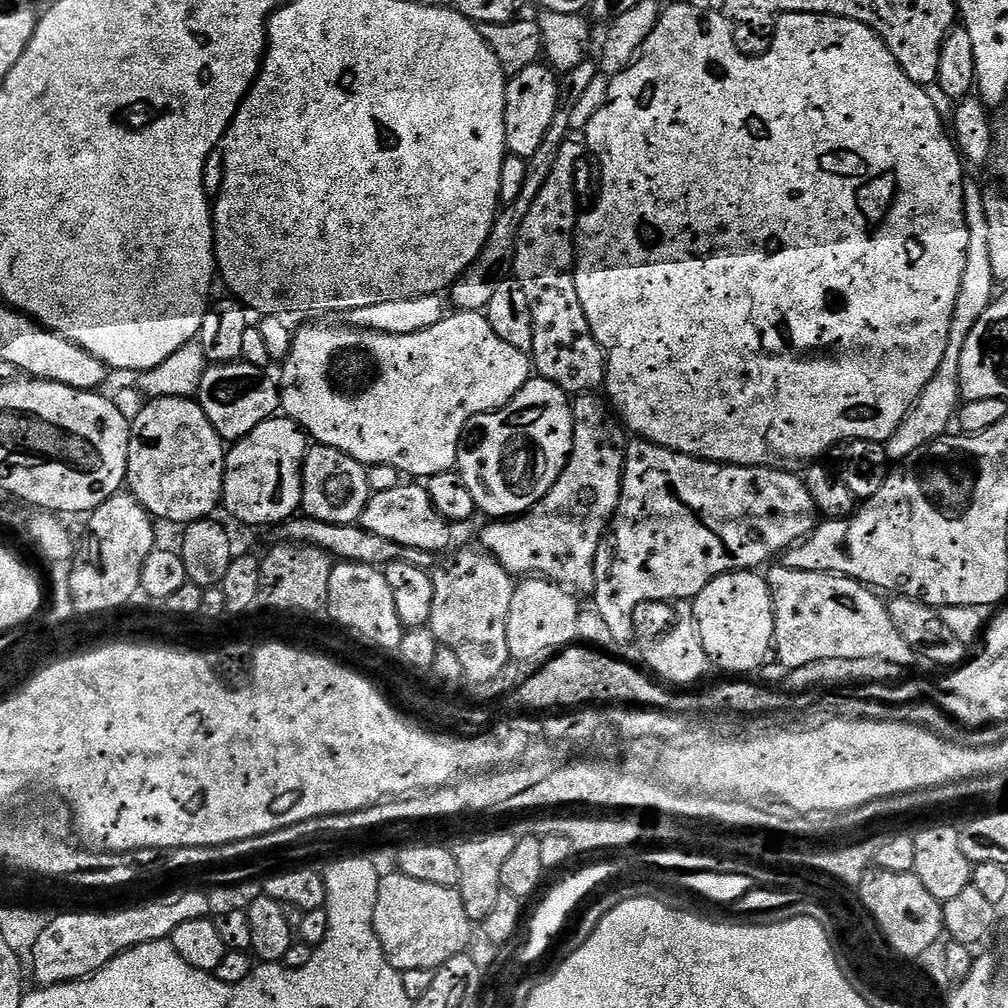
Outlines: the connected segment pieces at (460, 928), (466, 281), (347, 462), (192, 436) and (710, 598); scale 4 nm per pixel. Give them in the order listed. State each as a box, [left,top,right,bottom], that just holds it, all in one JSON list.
[[374,870,474,974],[450,59,600,312],[302,444,370,524],[127,396,226,526],[690,571,774,674]]

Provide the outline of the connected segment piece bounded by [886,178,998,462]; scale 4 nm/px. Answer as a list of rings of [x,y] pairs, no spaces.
[[[972,178],[964,182],[964,217],[970,230],[970,246],[966,254],[966,270],[962,270],[962,286],[958,286],[958,302],[954,302],[954,318],[950,322],[950,338],[946,338],[946,354],[942,354],[942,363],[934,370],[934,378],[926,382],[926,390],[918,394],[918,402],[902,418],[898,430],[886,441],[888,459],[892,462],[903,462],[907,456],[914,454],[922,446],[934,442],[953,427],[961,407],[960,398],[960,359],[962,346],[974,330],[974,322],[986,314],[998,292],[998,281],[990,267],[990,225],[986,223],[986,206],[984,205],[984,188]]]

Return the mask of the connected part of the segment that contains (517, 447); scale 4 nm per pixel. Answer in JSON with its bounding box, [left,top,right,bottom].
[456,378,572,518]

